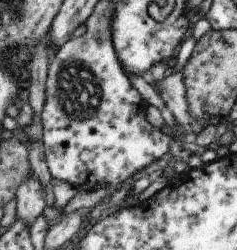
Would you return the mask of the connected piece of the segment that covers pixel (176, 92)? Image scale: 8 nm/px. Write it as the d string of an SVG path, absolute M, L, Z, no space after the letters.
M176 70L169 76L152 84L156 92L160 94L164 104L168 110L172 112L172 116L176 118L176 122L180 124L180 127L186 132L194 132L194 134L200 133L203 126L200 126L198 120L194 120L188 112L188 104L186 104L186 87L183 81L183 70Z

